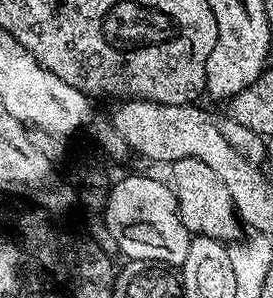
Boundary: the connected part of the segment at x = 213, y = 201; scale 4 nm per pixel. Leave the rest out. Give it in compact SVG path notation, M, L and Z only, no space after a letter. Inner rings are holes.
M191 158L176 160L169 170L171 178L169 181L178 201L178 215L191 235L215 238L217 242L223 244L231 244L243 237L244 226L234 209L232 196L228 196L228 188L224 185L224 180L220 180L220 176L216 176L216 172L212 172L212 168L204 164L204 160Z

